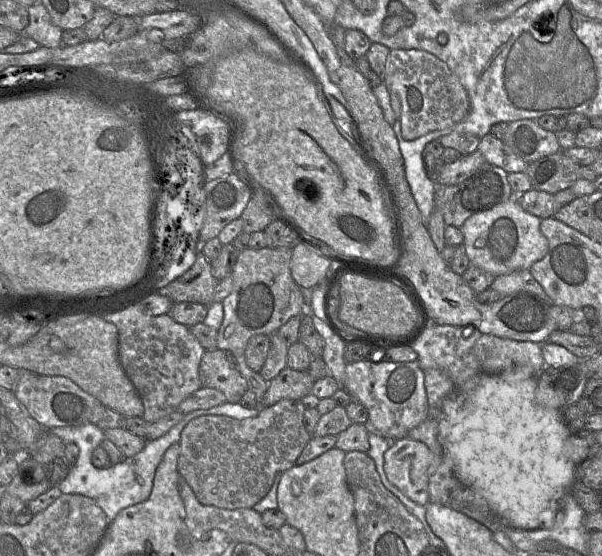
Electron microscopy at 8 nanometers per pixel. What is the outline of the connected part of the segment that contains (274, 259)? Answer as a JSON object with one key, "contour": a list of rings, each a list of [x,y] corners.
{"contour":[[[287,247],[247,248],[239,253],[232,271],[233,288],[222,301],[224,317],[217,335],[217,349],[229,351],[235,358],[241,375],[258,401],[262,403],[269,382],[246,363],[245,348],[248,340],[258,334],[271,335],[291,317],[312,314],[306,306],[300,287],[291,274],[293,249]]]}

